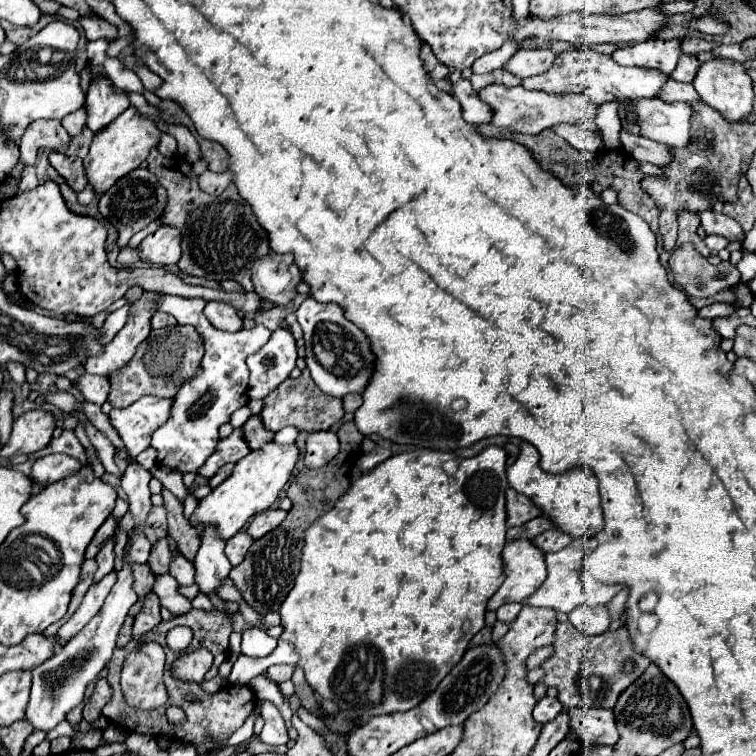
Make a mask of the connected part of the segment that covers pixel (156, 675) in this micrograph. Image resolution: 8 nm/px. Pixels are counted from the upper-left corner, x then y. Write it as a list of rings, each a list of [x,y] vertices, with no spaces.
[[[144,643],[126,657],[122,667],[122,693],[130,707],[148,711],[166,705],[165,665],[166,653],[158,643]]]

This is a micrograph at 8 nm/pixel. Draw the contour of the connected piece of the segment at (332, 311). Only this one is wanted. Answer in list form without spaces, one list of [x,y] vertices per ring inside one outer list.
[[[308,297],[298,307],[296,315],[306,341],[306,365],[316,385],[324,393],[340,399],[348,393],[362,393],[376,367],[376,355],[366,333],[344,317],[344,309],[340,309],[338,303],[320,303],[314,297]]]

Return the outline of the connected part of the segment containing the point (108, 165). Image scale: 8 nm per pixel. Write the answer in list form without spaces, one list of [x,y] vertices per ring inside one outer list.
[[[128,107],[120,117],[116,117],[108,127],[94,135],[90,145],[90,153],[84,159],[86,177],[96,193],[104,193],[110,189],[122,175],[128,175],[132,169],[140,167],[140,163],[148,157],[150,149],[158,147],[162,131],[150,117],[144,117],[136,107]]]

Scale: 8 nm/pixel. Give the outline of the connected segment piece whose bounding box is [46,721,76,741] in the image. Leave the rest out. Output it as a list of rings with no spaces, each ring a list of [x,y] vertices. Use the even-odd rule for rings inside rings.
[[[62,721],[54,731],[48,731],[48,735],[46,735],[46,739],[48,741],[52,741],[52,739],[56,739],[56,737],[60,736],[68,736],[68,737],[74,737],[76,734],[76,731],[74,730],[74,727],[68,723],[68,721]]]

